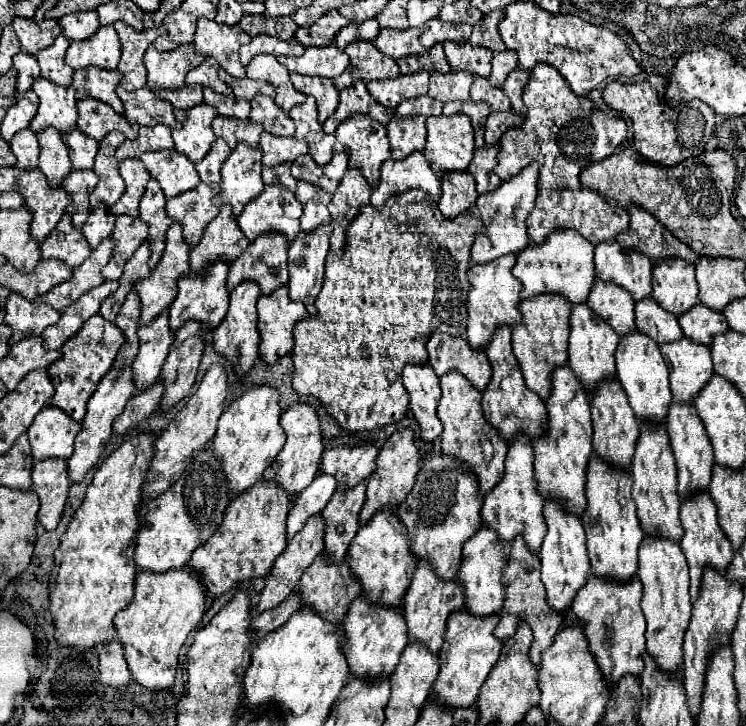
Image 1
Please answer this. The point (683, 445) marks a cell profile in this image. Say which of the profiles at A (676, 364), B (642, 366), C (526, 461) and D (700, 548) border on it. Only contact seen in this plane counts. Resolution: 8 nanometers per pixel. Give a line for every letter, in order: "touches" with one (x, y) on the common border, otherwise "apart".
A: touches (682, 401)
B: touches (667, 411)
C: apart
D: touches (695, 491)

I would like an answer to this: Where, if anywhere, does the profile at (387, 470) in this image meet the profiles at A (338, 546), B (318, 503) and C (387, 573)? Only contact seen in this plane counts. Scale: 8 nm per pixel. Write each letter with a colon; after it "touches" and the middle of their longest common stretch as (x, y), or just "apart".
A: touches (364, 503)
B: apart
C: touches (377, 511)

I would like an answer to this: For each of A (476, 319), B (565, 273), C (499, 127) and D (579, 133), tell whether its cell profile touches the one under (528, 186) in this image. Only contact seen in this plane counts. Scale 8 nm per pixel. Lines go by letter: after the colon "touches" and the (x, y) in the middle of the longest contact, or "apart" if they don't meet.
A: touches (493, 259)
B: touches (524, 248)
C: apart
D: touches (525, 167)

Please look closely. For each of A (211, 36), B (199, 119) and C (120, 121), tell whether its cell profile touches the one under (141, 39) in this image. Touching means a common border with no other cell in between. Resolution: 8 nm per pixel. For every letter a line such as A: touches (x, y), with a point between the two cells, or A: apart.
A: apart
B: apart
C: apart

